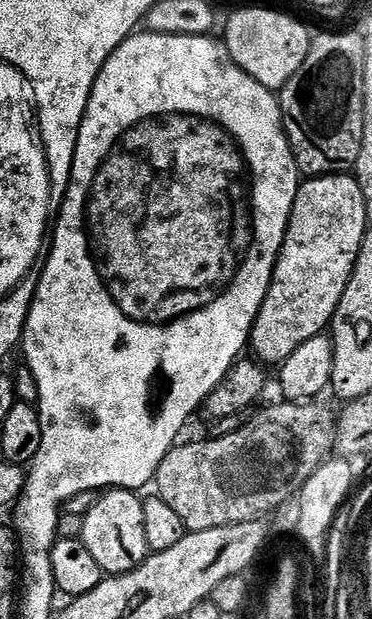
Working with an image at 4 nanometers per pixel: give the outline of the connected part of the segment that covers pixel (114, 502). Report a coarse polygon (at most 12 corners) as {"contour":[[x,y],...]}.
{"contour":[[111,488],[83,516],[81,541],[109,576],[148,556],[142,499]]}

